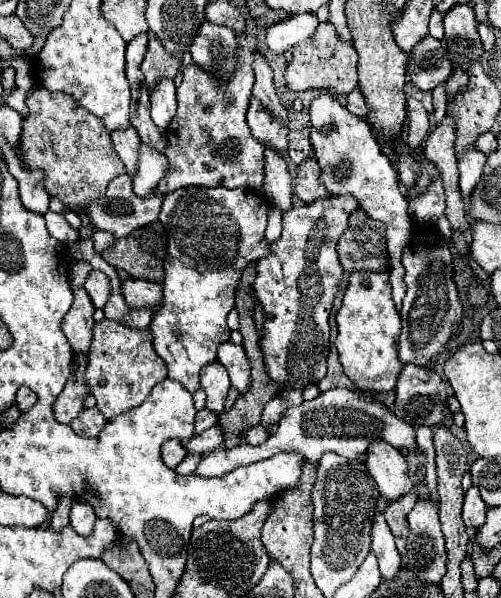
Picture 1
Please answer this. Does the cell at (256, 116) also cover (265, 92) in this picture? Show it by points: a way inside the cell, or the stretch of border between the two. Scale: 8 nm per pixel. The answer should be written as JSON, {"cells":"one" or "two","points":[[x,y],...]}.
{"cells":"two","points":[[252,96],[258,99],[264,105],[264,108],[270,111],[273,117],[277,118],[277,121],[288,126]]}

